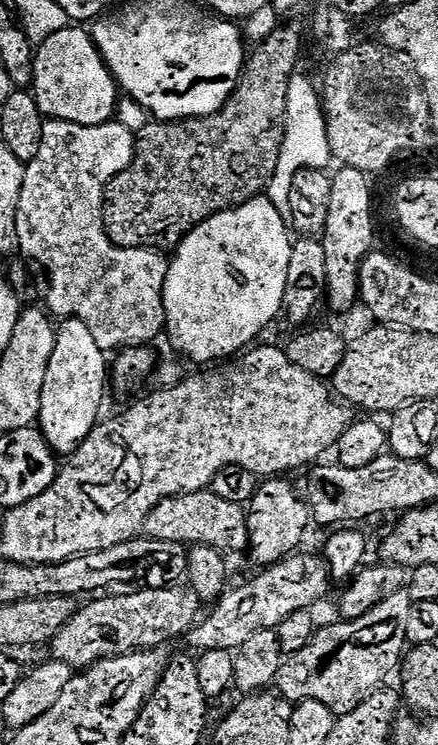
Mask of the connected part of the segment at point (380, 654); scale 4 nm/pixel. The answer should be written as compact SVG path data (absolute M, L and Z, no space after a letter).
M401 590L390 594L370 614L356 614L345 624L328 624L325 628L317 627L312 635L312 640L302 650L293 656L287 657L281 663L280 672L276 676L275 687L280 688L279 695L285 701L293 700L293 705L306 703L313 700L328 707L337 717L342 717L350 710L354 710L366 697L381 687L380 684L388 675L395 673L401 667L402 657L406 651L406 641L404 638L404 623L406 617L410 615L412 605L410 594L406 590Z

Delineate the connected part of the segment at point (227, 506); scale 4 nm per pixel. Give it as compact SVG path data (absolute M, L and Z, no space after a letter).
M211 490L191 492L162 501L146 518L142 532L147 539L158 542L216 548L225 554L243 553L248 547L248 513L241 505L226 502L226 498L218 498Z

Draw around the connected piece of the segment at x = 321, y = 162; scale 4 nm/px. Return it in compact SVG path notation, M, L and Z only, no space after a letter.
M297 74L292 77L290 91L287 95L286 134L282 142L282 154L278 158L278 170L266 189L266 195L278 210L278 214L282 214L285 218L291 214L291 180L299 171L324 170L328 168L328 163L333 163L333 160L326 122L324 121L324 105L321 93L318 91L317 85L315 88L303 74Z

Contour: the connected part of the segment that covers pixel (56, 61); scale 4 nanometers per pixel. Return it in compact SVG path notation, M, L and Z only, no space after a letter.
M69 26L39 41L34 52L30 91L36 97L36 105L41 116L50 120L74 122L78 126L98 126L109 123L116 115L118 85L112 79L107 64L100 57L100 51L96 49L96 43L92 41L91 35L80 28L83 27Z

